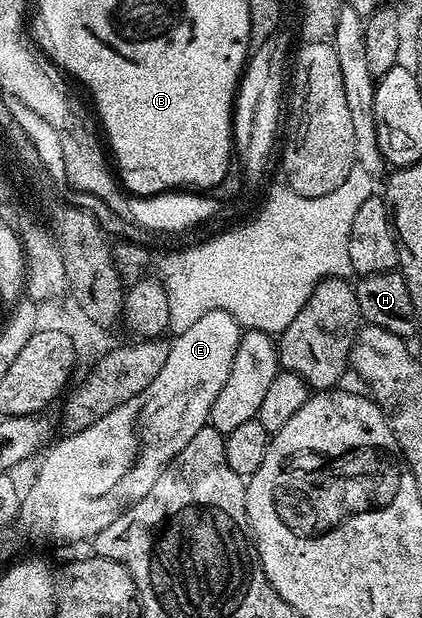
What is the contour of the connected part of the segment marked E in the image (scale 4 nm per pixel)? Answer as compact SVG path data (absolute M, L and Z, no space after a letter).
M208 310L198 323L171 338L166 363L144 391L114 407L84 430L62 436L64 438L57 445L49 444L48 454L46 449L39 458L40 470L20 503L18 526L21 531L33 533L44 541L87 542L98 531L110 527L110 523L123 515L129 505L142 499L142 495L154 487L158 475L171 463L174 455L178 455L178 451L182 451L182 447L186 447L186 443L190 443L190 439L194 439L194 435L209 424L208 416L226 375L230 373L230 363L234 363L234 351L240 342L241 332L242 326L226 311Z

